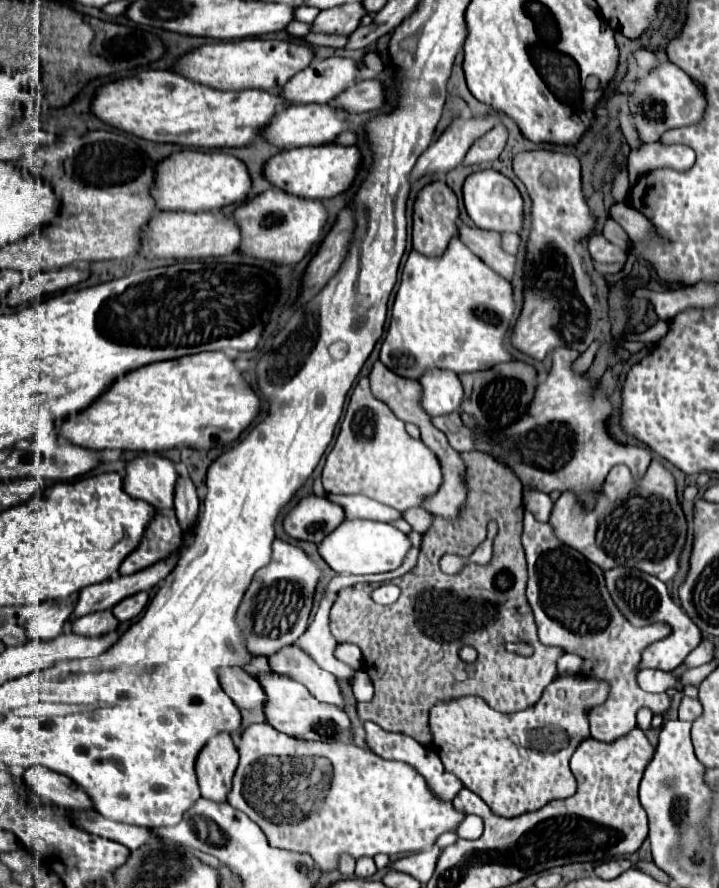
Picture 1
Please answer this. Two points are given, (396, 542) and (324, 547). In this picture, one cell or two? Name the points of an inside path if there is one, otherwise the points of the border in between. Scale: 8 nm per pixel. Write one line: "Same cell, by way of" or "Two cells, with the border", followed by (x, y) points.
Same cell, by way of (360, 552)

